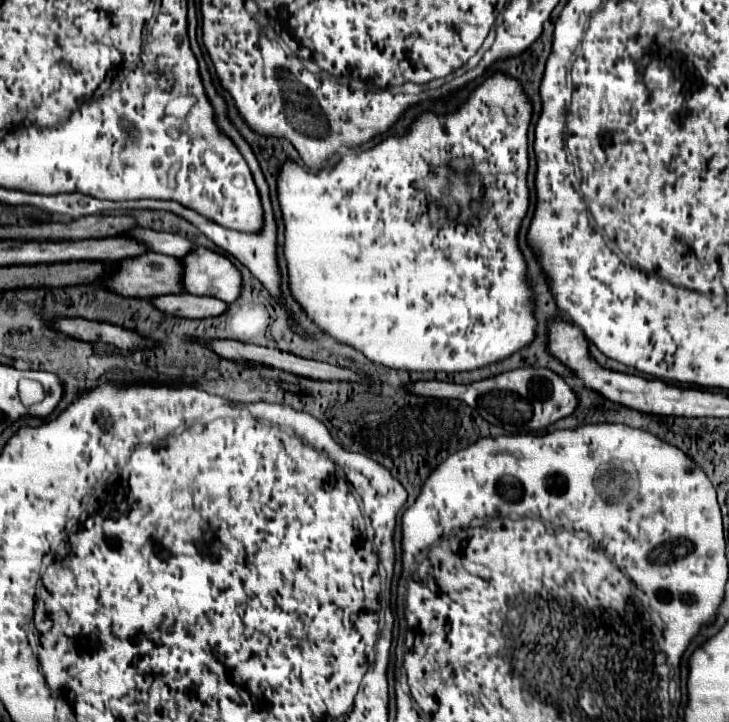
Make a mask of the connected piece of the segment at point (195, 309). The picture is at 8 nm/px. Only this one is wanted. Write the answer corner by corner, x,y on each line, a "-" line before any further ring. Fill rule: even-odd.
164,295
162,299
152,299
152,303
166,315
180,315
188,319
208,319
218,317
228,311
228,305
214,297
200,295

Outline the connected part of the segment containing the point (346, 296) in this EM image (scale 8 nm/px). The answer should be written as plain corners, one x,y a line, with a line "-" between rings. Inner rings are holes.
496,73
480,85
472,97
462,105
462,109
440,117
434,113
422,113
418,121
412,125
412,129
404,137
388,137
380,145
372,147
372,155
368,149
364,151
352,151
342,157
336,171
332,173
308,173
302,167
298,167
294,161
286,161
286,165
280,167
278,177
278,199
286,221
286,263
288,263
288,275
290,275
290,287
294,293
294,299
302,305
302,309
308,313
308,317
328,335
332,335
340,343
348,343
354,349
362,351
372,363
380,363
384,367
392,369
408,369
408,371
472,371
478,367
484,367
488,363
500,361
518,349
526,347
534,339
534,319
532,319
532,289
526,285
526,263
522,259
522,253
518,249
518,235
522,217
528,211
528,187
526,187
526,171
528,171
528,125
530,125
532,107
526,99
522,87
518,81
504,73
-
470,157
474,161
474,175
480,179
483,188
481,191
482,200
476,201
471,208
474,212
474,221
464,223
458,217
446,215
446,223
442,227
432,225
430,213
428,213
428,199
422,191
416,189
416,181
420,177
426,177
432,173
432,167
466,159
-
486,198
491,198
491,205
486,206
-
485,205
488,213
483,212

